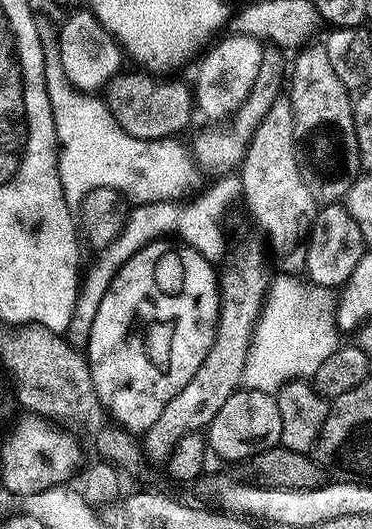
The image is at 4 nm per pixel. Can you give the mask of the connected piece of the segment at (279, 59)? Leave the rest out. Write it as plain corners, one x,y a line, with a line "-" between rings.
270,44
263,49
260,73
256,76
256,84
253,85
248,100
240,106
236,113
230,115
225,124
219,125
222,127
218,131
206,130
195,138
194,146
192,145
192,158
203,171
224,170
220,172
230,172
233,171
230,170
233,166
235,169
241,163
247,148
250,147
251,136
254,135
259,123
268,116
272,104
280,97
288,78
288,58
286,62
285,56
277,50
278,48
277,45

